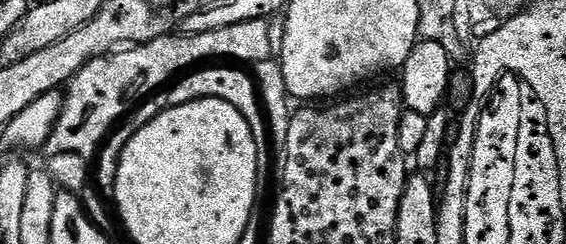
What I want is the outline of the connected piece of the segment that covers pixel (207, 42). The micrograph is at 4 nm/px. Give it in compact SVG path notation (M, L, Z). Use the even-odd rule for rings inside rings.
M252 21L210 33L170 35L155 39L146 45L134 45L109 53L105 57L96 57L74 75L73 80L64 90L65 105L51 131L49 141L45 144L44 156L50 158L55 155L78 153L92 158L100 150L114 126L134 106L158 92L162 87L168 86L178 75L210 59L232 59L237 63L261 61L257 66L252 66L251 72L257 83L257 92L261 94L261 104L265 107L265 115L269 118L273 142L278 147L284 147L287 143L287 131L291 131L294 110L289 109L291 98L287 91L287 79L283 79L281 62L277 59L270 59L273 53L269 24L269 21Z

